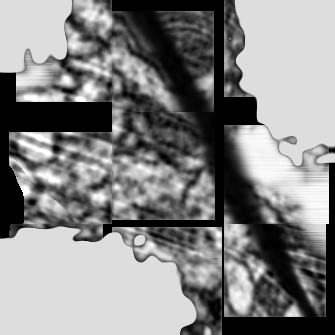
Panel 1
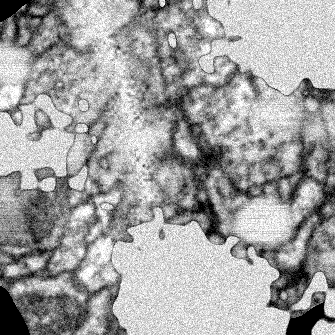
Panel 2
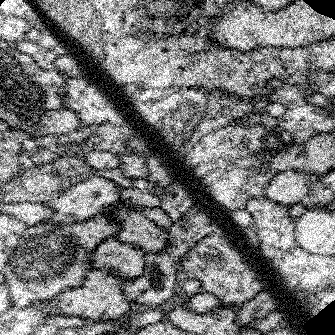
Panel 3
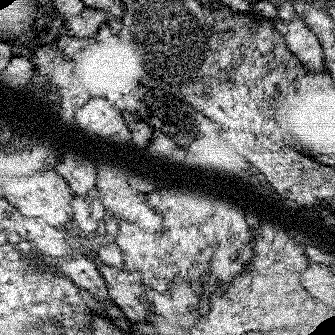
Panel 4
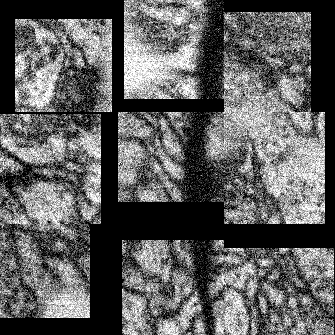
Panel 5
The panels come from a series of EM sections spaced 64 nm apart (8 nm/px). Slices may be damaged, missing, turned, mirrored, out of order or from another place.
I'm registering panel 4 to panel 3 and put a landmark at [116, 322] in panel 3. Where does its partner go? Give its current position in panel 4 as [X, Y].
[34, 224]

